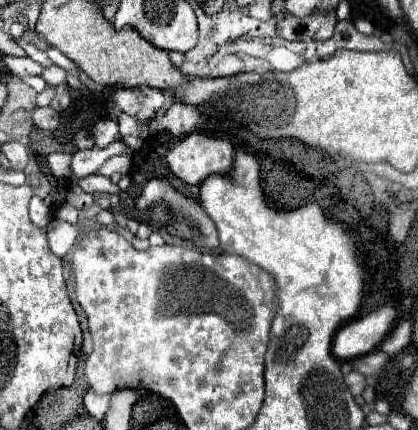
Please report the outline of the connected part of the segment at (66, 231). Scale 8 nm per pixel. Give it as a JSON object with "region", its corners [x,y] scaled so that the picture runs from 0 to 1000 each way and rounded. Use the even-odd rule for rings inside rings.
{"region":[[[122,516],[112,526],[112,549],[117,549],[117,567],[122,567],[122,581],[136,591],[136,595],[160,595],[165,581],[175,577],[175,567],[184,563],[184,549],[189,549],[194,530],[179,526],[179,521],[165,521],[165,516]]]}

